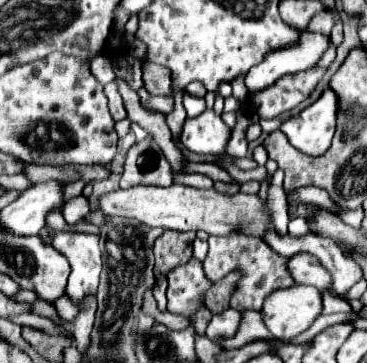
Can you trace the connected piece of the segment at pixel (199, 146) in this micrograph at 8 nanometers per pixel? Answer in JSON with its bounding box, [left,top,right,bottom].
[182,109,230,155]

